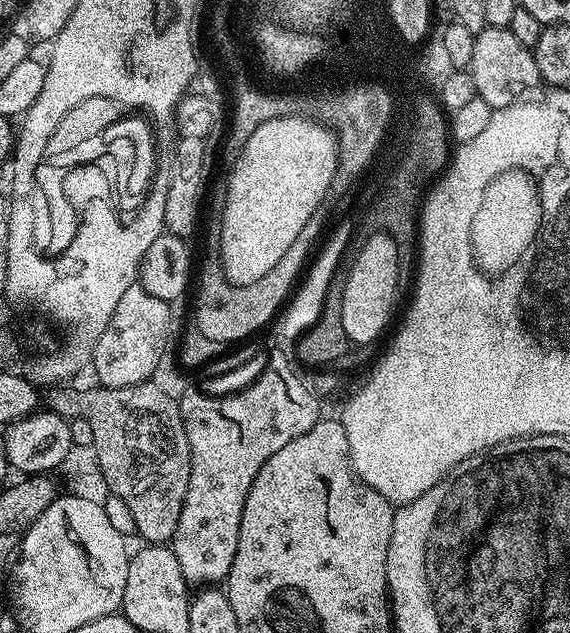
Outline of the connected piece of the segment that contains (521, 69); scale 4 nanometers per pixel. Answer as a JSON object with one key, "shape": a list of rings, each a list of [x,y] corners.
{"shape":[[[488,27],[475,34],[473,59],[469,66],[469,72],[473,77],[473,83],[476,84],[478,96],[485,99],[485,103],[489,103],[492,111],[514,105],[524,95],[530,94],[527,92],[541,81],[534,52],[526,49],[517,40],[517,35],[511,33],[510,28],[493,29]]]}

